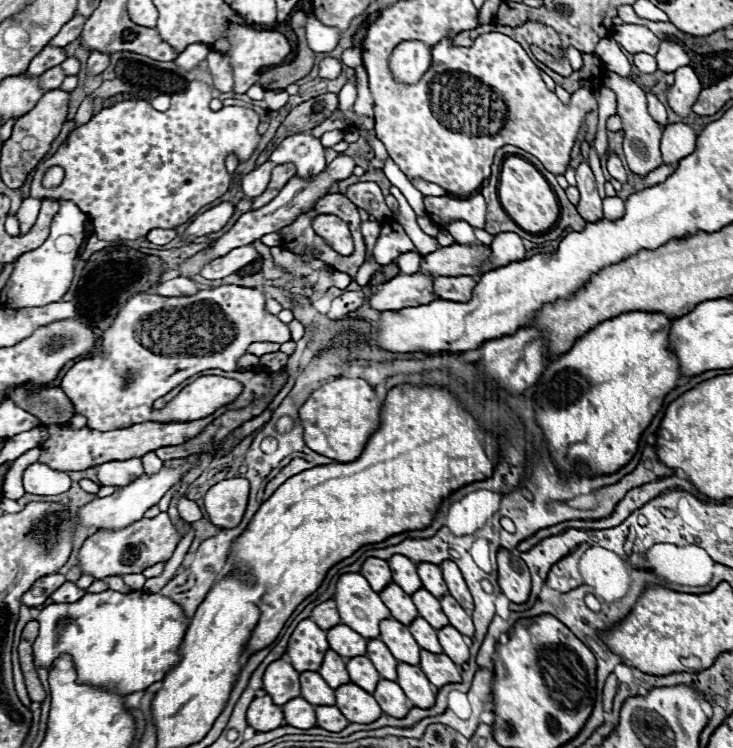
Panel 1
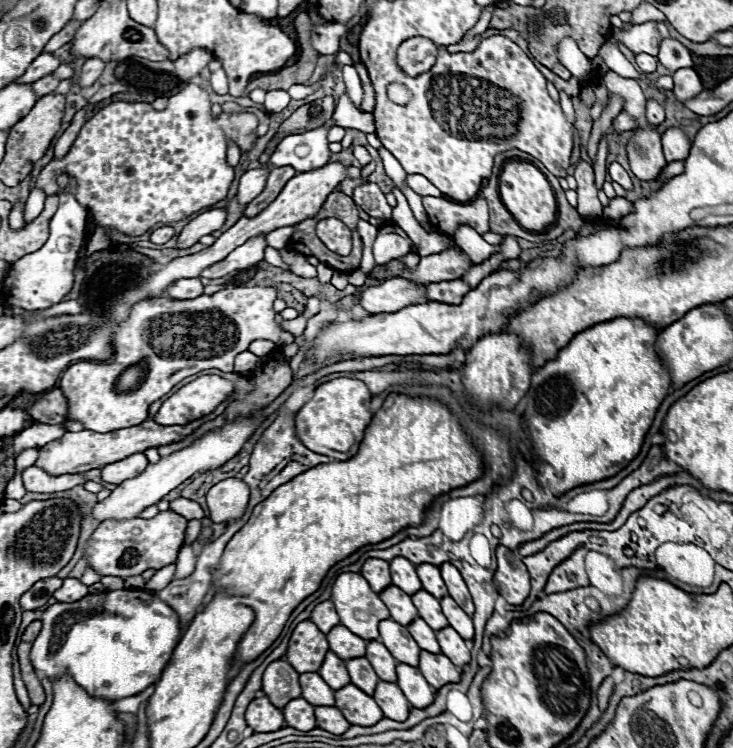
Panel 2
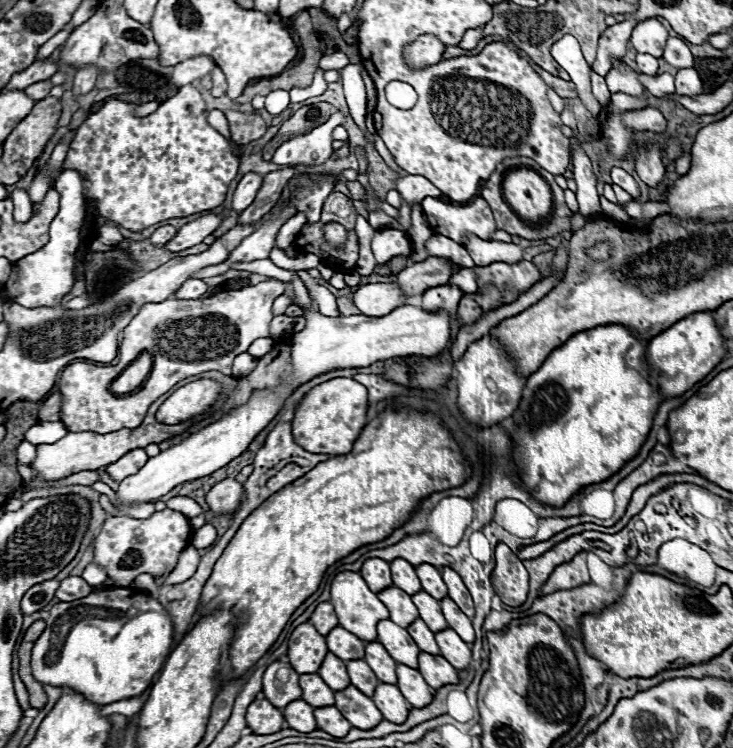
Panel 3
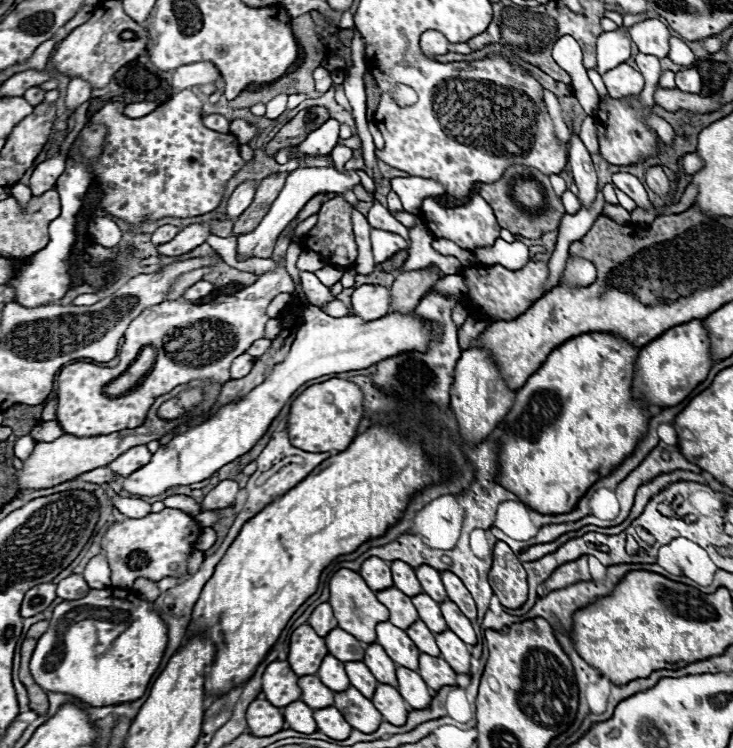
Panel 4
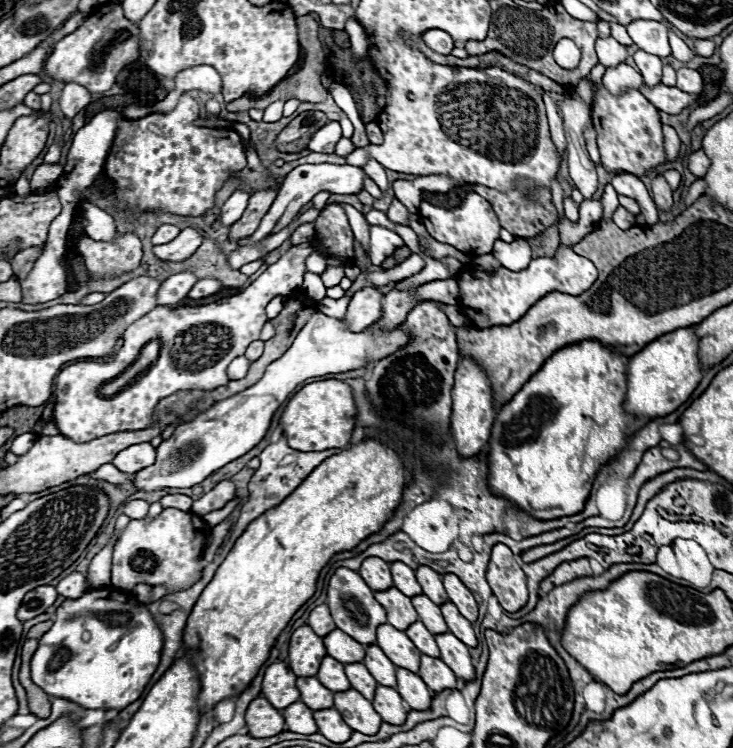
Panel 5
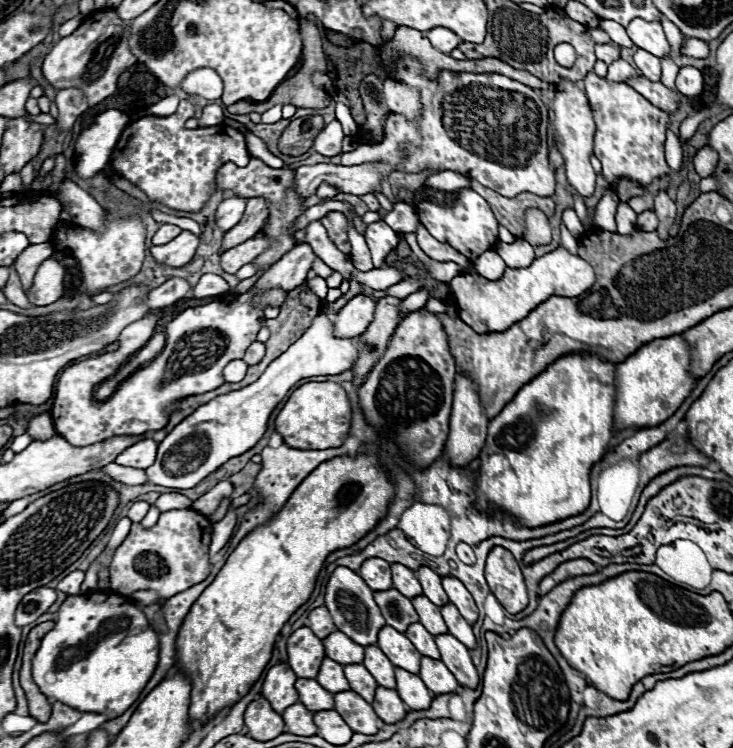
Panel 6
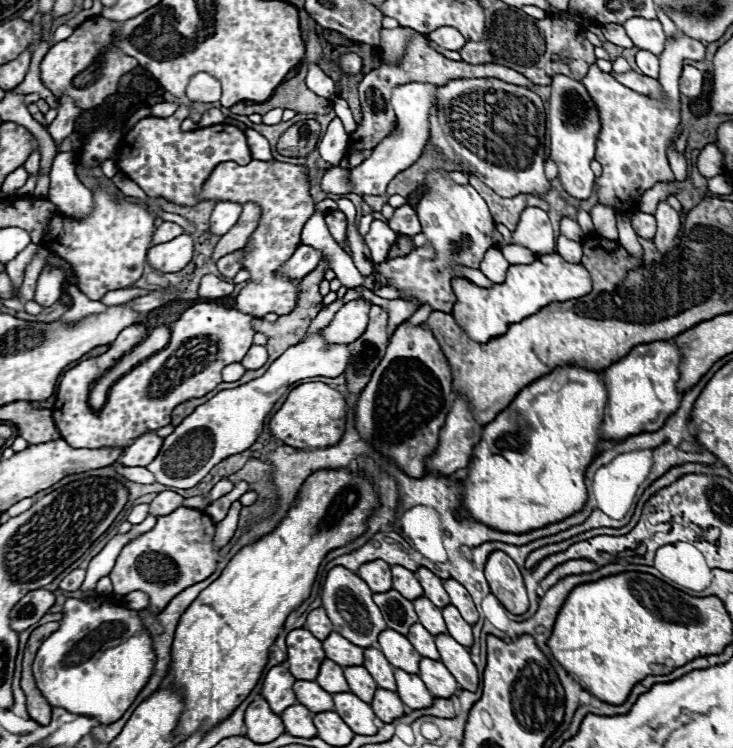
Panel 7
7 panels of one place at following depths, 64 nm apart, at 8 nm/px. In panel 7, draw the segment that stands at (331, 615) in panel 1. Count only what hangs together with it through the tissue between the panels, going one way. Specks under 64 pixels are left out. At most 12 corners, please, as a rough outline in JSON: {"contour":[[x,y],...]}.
{"contour":[[324,608],[308,614],[304,628],[318,640],[332,632],[332,624]]}

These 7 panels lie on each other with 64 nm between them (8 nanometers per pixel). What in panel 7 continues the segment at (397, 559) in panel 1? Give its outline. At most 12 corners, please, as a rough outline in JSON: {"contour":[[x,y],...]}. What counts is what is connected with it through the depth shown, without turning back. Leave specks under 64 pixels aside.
{"contour":[[392,566],[394,590],[408,600],[422,596],[414,572]]}

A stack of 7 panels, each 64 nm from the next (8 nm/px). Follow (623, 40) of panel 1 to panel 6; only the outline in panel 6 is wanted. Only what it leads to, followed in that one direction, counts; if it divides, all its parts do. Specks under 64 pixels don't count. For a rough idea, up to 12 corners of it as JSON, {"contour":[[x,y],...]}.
{"contour":[[634,18],[626,32],[638,48],[662,58],[670,52],[660,22]]}

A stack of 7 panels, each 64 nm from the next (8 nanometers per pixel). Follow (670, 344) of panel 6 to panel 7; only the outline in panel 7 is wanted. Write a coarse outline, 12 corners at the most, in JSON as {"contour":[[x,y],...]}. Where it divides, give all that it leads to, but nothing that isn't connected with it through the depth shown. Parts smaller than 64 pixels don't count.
{"contour":[[634,346],[602,374],[602,440],[660,428],[682,400],[680,350]]}

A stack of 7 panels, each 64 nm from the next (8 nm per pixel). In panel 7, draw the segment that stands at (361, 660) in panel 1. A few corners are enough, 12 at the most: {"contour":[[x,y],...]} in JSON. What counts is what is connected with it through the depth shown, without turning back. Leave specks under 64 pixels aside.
{"contour":[[364,666],[344,668],[344,676],[360,700],[370,704],[378,686]]}

